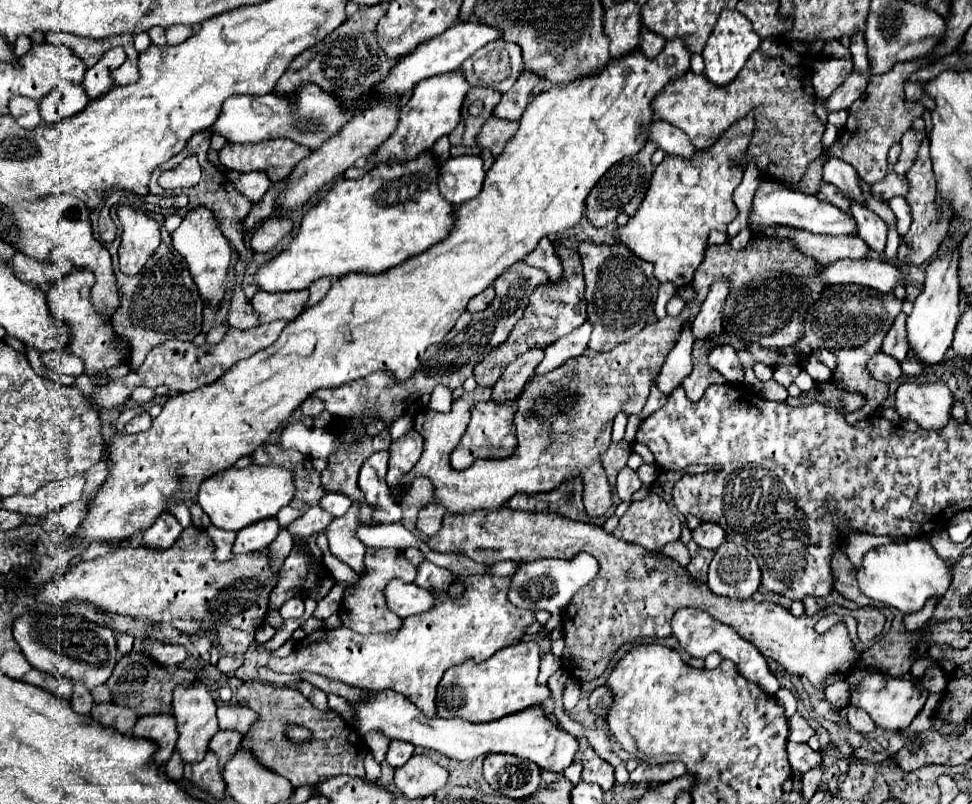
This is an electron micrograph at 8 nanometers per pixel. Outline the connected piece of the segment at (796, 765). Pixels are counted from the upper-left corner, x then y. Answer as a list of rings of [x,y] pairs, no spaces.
[[[788,741],[788,761],[794,773],[804,775],[806,771],[822,765],[822,753],[812,751],[806,743],[792,743]]]

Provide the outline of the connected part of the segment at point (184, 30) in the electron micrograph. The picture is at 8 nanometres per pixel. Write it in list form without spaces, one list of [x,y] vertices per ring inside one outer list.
[[[172,25],[166,29],[166,37],[168,37],[168,45],[178,45],[184,43],[188,37],[192,37],[192,27],[184,27],[184,25]]]

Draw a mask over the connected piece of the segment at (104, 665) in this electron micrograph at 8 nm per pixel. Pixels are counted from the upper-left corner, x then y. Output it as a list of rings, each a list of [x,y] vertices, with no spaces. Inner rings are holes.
[[[24,615],[14,623],[14,639],[20,645],[26,661],[44,673],[60,679],[82,681],[90,691],[108,681],[116,665],[116,637],[114,631],[98,627],[96,623],[72,617],[64,621],[54,615]]]

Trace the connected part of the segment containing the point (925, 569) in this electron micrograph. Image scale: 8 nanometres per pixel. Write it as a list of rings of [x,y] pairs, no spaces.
[[[910,539],[906,543],[888,543],[864,555],[864,565],[858,569],[858,585],[866,597],[896,607],[904,615],[920,611],[930,597],[942,599],[952,583],[952,565],[938,557],[928,539]]]

